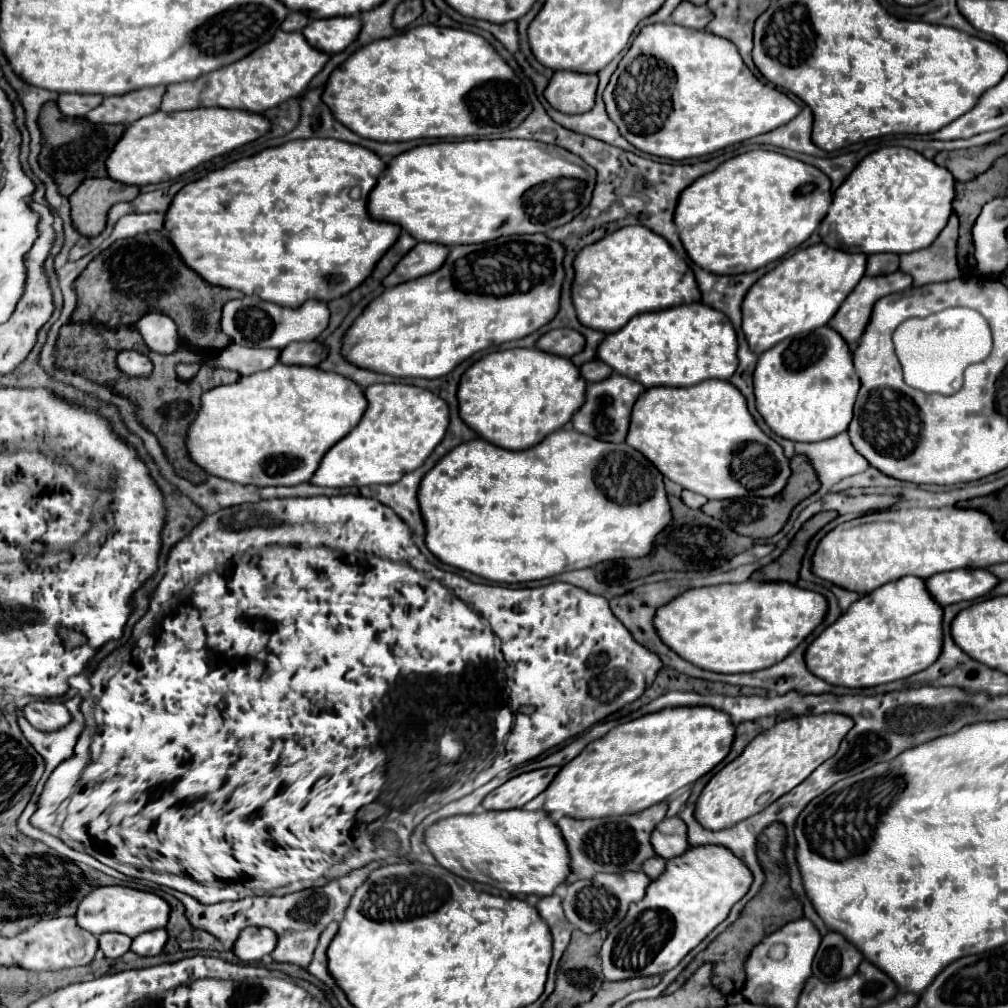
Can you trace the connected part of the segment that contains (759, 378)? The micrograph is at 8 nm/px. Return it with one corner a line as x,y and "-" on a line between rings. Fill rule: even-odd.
820,326
812,332
798,334
778,342
772,350
760,354
758,366
754,370
754,394
758,412
778,436
796,442
818,442
848,430
858,390
860,378
854,370
850,348
844,342
844,338
830,326

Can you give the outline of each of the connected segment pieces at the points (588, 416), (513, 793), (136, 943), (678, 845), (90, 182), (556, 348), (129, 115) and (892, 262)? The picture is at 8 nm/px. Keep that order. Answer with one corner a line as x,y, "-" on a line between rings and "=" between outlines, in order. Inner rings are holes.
616,372
610,374
610,378
606,378
602,382
590,384
586,390
584,406
572,418
574,430
594,436
594,438
600,438
604,442
624,442
624,438
628,434
628,426
630,426
632,406
642,392
646,392
646,388
640,386
640,382
634,382
-
608,400
610,400
610,408
608,408
=
550,766
550,768
532,770
532,772
514,776
508,782
504,782
500,788
490,792
484,798
482,806
486,810
522,808
526,802
536,798
540,792
544,792
558,772
560,772
560,766
=
166,928
144,932
132,940
132,952
140,954
140,956
156,956
164,948
166,940
168,940
=
678,816
664,818
652,832
652,846
662,858
676,858
688,850
688,828
=
88,178
70,196
72,218
84,236
98,236
108,220
108,210
118,202
132,202
140,186
128,186
112,178
=
558,328
558,330
550,330
546,332
538,342
536,348
548,352
548,354
556,354
556,356
564,356
564,358
572,358
574,354
578,354
586,344
586,338
570,328
=
166,86
140,88
122,96
106,96
104,102
88,112
90,122
102,124
132,124
142,116
154,114
160,110
160,102
=
872,254
872,258
868,258
868,266
866,266
866,274
868,276
878,276
878,274
890,274
898,270
898,256
896,254

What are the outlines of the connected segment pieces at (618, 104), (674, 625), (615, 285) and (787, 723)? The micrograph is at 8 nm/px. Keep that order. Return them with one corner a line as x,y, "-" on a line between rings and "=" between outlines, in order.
674,22
648,24
640,30
604,90
604,104
608,116
630,144
646,154
672,160
712,154
736,142
774,130
776,126
796,118
800,112
798,104
790,96
766,86
750,72
748,66
744,66
744,60
732,42
716,34
708,34
706,30
676,26
=
740,582
694,588
656,612
656,630
678,656
704,670
756,672
782,662
828,612
828,600
790,582
=
642,226
620,228
602,238
600,242
586,246
576,256
574,270
576,278
572,286
572,298
576,314
584,326
606,334
620,330
630,322
630,318
642,312
656,312
662,308
672,308
676,304
700,302
700,290
696,290
696,278
692,274
692,268
672,250
672,246
668,246
668,242
664,242
664,238
652,234
652,230
=
828,712
818,716
794,716
758,734
736,760
726,764
704,786
696,802
698,822
708,830
724,830
762,812
768,804
804,782
822,762
832,758
852,726
854,722
846,718
846,714

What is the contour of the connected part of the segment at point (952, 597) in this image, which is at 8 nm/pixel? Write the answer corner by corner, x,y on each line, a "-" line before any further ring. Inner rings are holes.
960,568
954,572
942,572
926,580
928,590
942,604
956,604
962,600
976,600
986,596
1000,580
984,568

